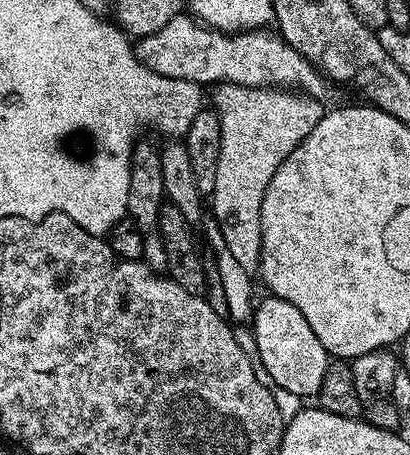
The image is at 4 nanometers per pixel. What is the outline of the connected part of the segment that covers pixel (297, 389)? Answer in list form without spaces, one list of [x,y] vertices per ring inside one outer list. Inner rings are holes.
[[[272,294],[265,298],[259,298],[252,311],[254,351],[264,375],[266,370],[265,378],[279,391],[299,397],[317,396],[320,381],[324,381],[324,373],[332,361],[331,356],[327,355],[324,345],[320,345],[320,337],[312,333],[312,325],[304,321],[304,313],[300,313],[292,301],[284,301]]]

